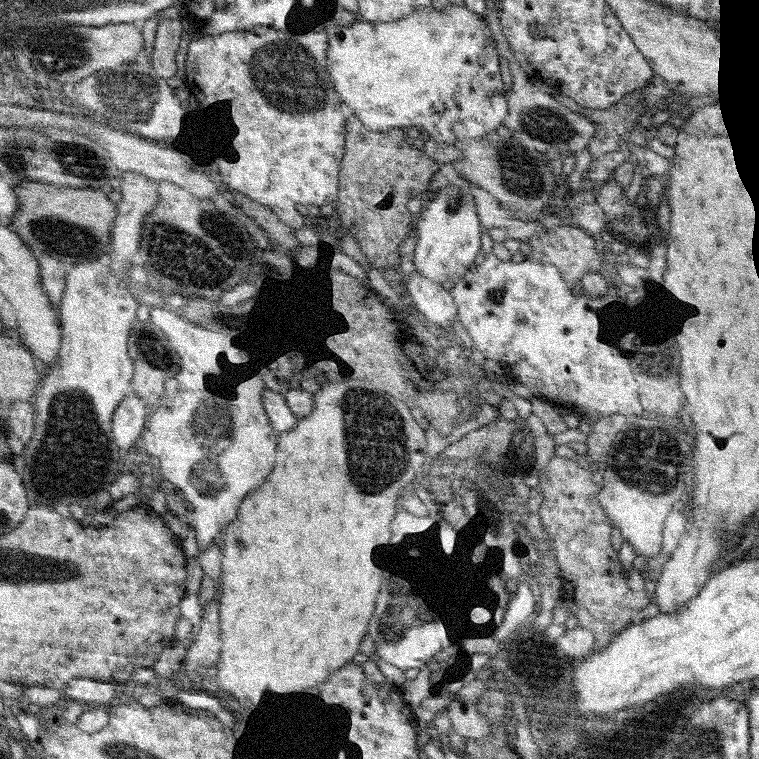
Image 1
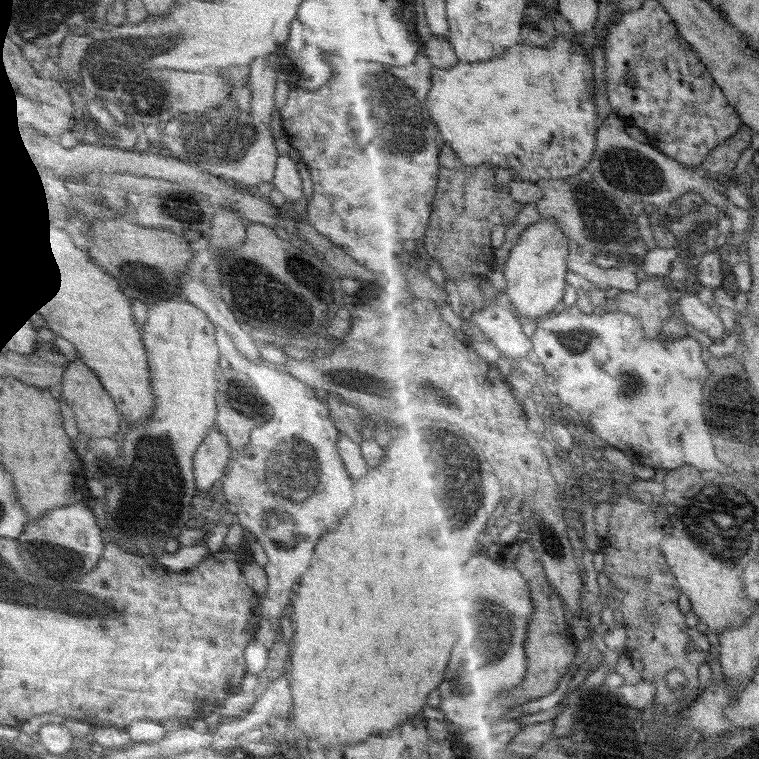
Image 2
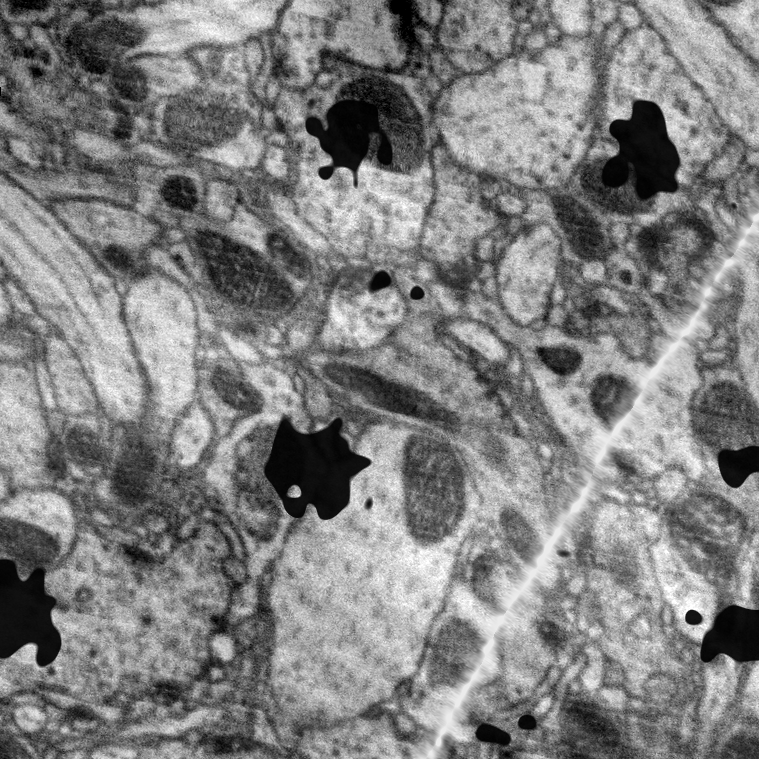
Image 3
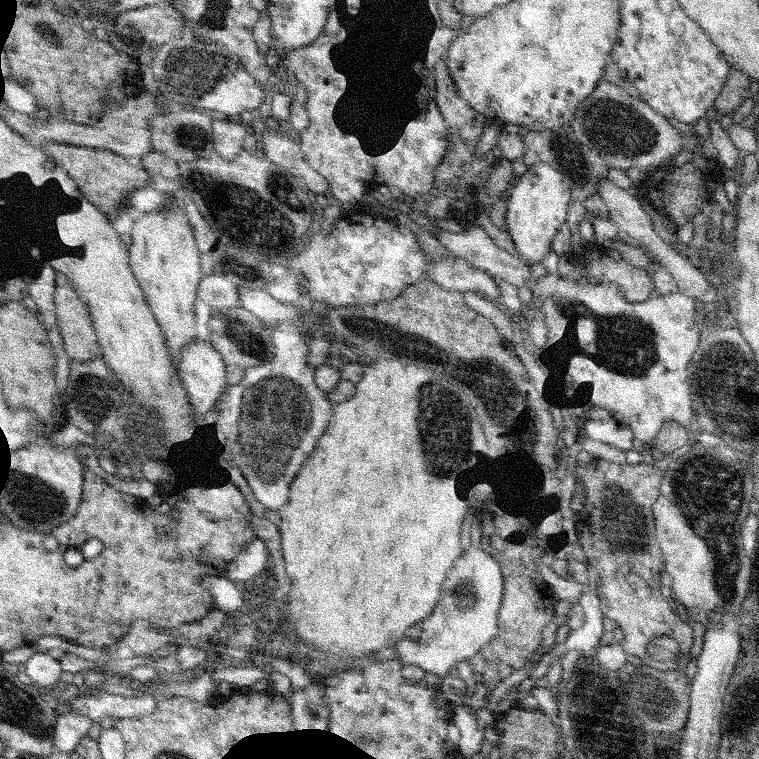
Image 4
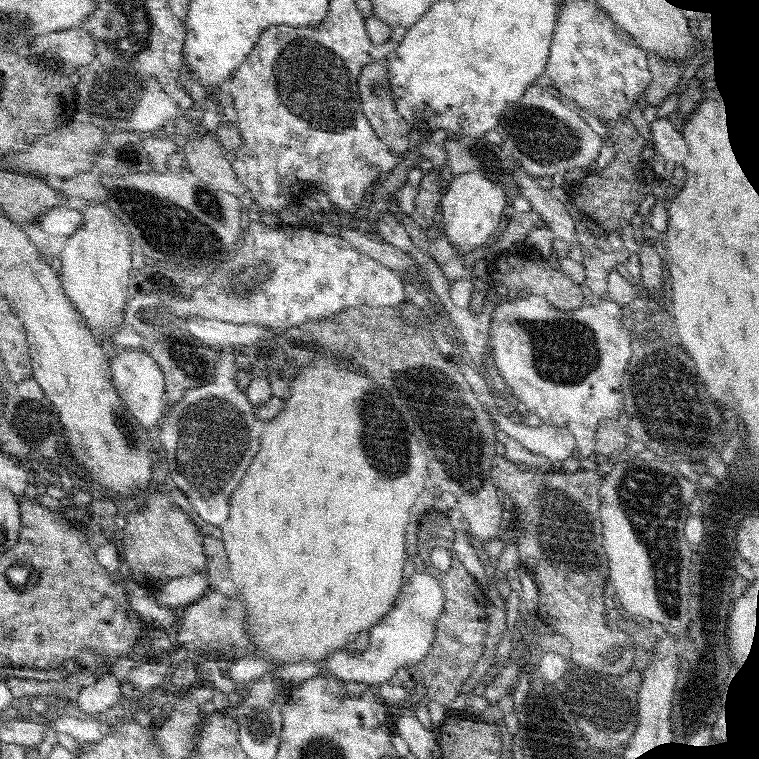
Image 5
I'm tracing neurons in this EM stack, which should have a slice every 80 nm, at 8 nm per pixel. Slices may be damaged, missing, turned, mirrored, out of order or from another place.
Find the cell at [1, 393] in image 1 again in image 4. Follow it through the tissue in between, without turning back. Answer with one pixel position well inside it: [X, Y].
[79, 336]

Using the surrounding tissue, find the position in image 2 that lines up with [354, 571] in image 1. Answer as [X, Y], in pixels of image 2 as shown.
[426, 628]

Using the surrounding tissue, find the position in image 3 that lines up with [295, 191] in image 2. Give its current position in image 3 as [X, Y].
[283, 180]

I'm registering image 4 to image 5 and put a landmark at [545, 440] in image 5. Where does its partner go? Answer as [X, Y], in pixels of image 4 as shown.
[607, 432]

